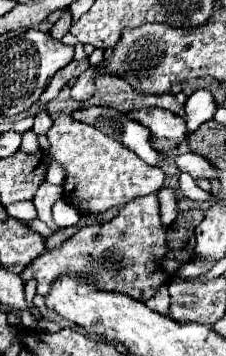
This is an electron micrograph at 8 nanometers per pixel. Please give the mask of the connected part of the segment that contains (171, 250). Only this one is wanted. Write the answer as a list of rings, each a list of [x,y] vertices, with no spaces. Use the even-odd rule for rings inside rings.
[[[150,194],[144,198],[136,198],[132,200],[126,208],[120,210],[120,214],[104,224],[92,224],[86,228],[80,228],[80,232],[76,236],[72,236],[68,242],[64,242],[60,248],[54,248],[42,256],[38,256],[34,262],[30,262],[30,266],[26,266],[20,272],[22,282],[26,284],[30,278],[36,278],[36,294],[46,296],[52,282],[62,276],[62,274],[90,274],[92,282],[96,282],[98,286],[102,286],[104,290],[110,292],[124,292],[140,302],[150,300],[156,290],[160,288],[160,284],[170,282],[174,278],[174,274],[180,270],[180,266],[184,266],[186,262],[190,262],[194,258],[194,230],[174,230],[174,228],[162,228],[160,226],[160,212],[158,212],[158,196]]]

